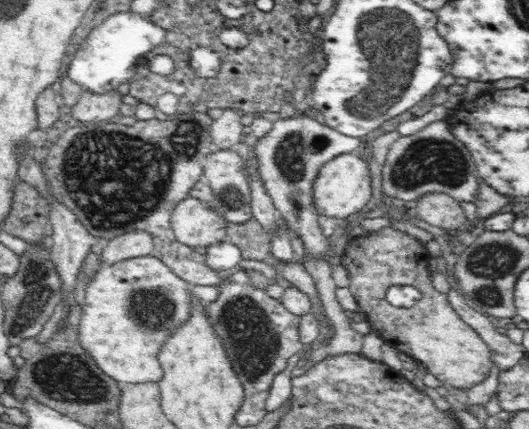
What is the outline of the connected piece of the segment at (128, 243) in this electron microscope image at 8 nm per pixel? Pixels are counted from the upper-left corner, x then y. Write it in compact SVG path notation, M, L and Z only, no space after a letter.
M136 229L107 240L103 244L103 251L99 255L99 259L102 262L114 264L129 257L152 255L155 249L152 233Z

